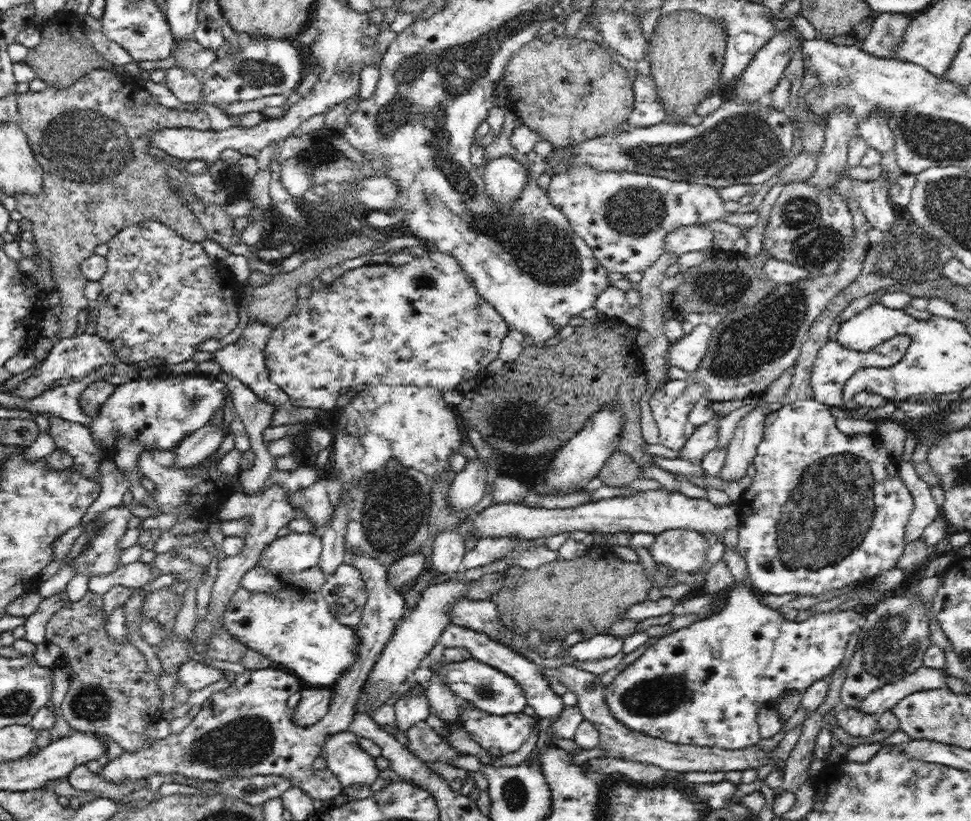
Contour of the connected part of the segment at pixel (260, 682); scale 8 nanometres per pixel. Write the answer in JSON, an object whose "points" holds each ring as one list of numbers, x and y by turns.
{"points":[[354,553,352,554,352,565,356,569,359,570,360,574,362,575,363,581,365,582,366,588,367,588,367,599,366,604,363,606,362,609,362,618,360,619,360,622,356,626,356,637,358,637,358,654,355,658,354,662,350,665,350,668,346,669,346,672,344,675,342,675,333,685,332,685,332,700,329,706,329,711,323,716,323,719,318,721,316,724,312,726,296,726,292,721,290,717,289,708,287,707,287,700,291,695,293,695,295,692,298,692,300,690,300,678,297,675,294,675,292,672,289,672,288,670,285,670,283,667,277,667,277,666,270,666,268,668,260,669,260,670,248,670,246,669,244,673,236,674,236,678,230,686,224,690,214,692,212,695,209,696,209,698,202,704,201,710,198,712,198,714,194,717,194,719,191,721,191,723,186,726,183,731,180,734,174,734,170,732,170,734,164,738,164,739,158,739,156,741,150,742,150,746,148,748,142,748,142,750,135,752,135,751,124,751,124,753,121,756,118,756,118,758,114,758,114,760,109,760,108,764,98,772,98,775,102,777,103,786,104,787,118,787,119,784,122,784,122,781,124,779,134,779,134,780,141,780,142,778,146,779,146,777,151,773,160,772,165,776,168,776,168,774,176,772,184,775,188,778,194,778,196,780,200,780,200,782,206,782,206,780,213,780,214,782,222,782,225,778,234,777,234,775,238,775,239,777,249,777,254,775,264,775,268,776,271,774,277,774,278,776,283,776,284,778,287,778,294,787,302,789,304,793,308,793,308,796,311,796,313,799,318,800,327,800,330,798,334,798,337,794,340,794,343,790,343,787,341,786,341,782,338,780,338,777,330,771,330,769,326,768,324,770,316,770,314,769,314,760,316,760,316,756,320,756,322,752,322,748,325,748,326,740,330,739,330,736,335,736,338,734,341,734,342,732,346,732,349,730,349,726,351,725,351,720,353,719,353,716,355,715,355,709,358,697,360,697,366,689,366,682,368,680,368,677,370,676,370,672,372,672,372,668,374,668,374,664,377,664,378,656,381,655,382,650,386,648,386,645,389,644,390,640,394,636,394,632,396,632,396,626,400,621,400,618,402,616,405,616,406,613,406,606,405,606,405,600,402,596,402,593,398,591,398,589,394,588,394,585,390,585,388,583,388,573,389,568,386,564,383,564,378,558,371,558,370,556,367,556,366,554,358,554]]}

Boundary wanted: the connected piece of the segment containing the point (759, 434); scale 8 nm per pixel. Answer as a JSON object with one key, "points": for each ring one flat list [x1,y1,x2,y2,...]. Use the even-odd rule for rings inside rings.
{"points":[[754,400,755,408,741,418,735,428,734,436,727,446,725,463,717,476,722,482,738,482,746,475,746,469,754,462,754,456,763,439,765,414,761,410,761,401]]}

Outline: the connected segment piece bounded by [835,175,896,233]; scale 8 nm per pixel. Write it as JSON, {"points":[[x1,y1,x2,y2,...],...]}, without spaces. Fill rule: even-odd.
{"points":[[844,175,835,184,838,193,858,200,859,208,866,216,869,226,883,233,888,232,896,222,894,205,889,197,890,187,888,179,882,176,874,181,860,181]]}

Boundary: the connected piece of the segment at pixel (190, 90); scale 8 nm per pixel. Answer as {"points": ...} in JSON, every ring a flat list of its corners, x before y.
{"points":[[172,67,168,70,164,84,176,98,183,103,202,103,204,97,203,83,182,67]]}

